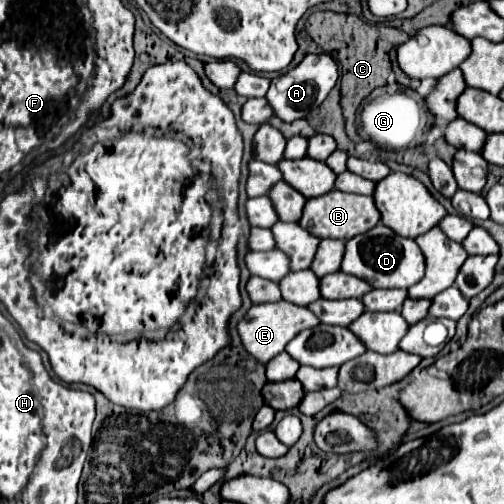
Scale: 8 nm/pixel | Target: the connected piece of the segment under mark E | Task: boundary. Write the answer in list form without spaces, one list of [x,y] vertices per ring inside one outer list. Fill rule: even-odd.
[[[278,300],[278,302],[270,302],[270,304],[256,304],[252,306],[246,316],[236,324],[236,330],[238,330],[238,336],[242,340],[242,346],[244,350],[254,356],[258,362],[266,364],[268,360],[272,360],[276,354],[284,352],[284,346],[300,332],[300,330],[306,330],[306,328],[312,328],[320,324],[320,320],[308,312],[308,308],[304,306],[296,306],[292,302],[284,302],[284,300]]]

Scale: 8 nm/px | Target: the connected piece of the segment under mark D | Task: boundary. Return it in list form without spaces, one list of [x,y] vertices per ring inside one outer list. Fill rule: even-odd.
[[[376,224],[372,230],[346,240],[340,270],[366,280],[372,288],[408,288],[424,276],[424,254],[420,254],[412,238],[398,236],[384,224]]]

